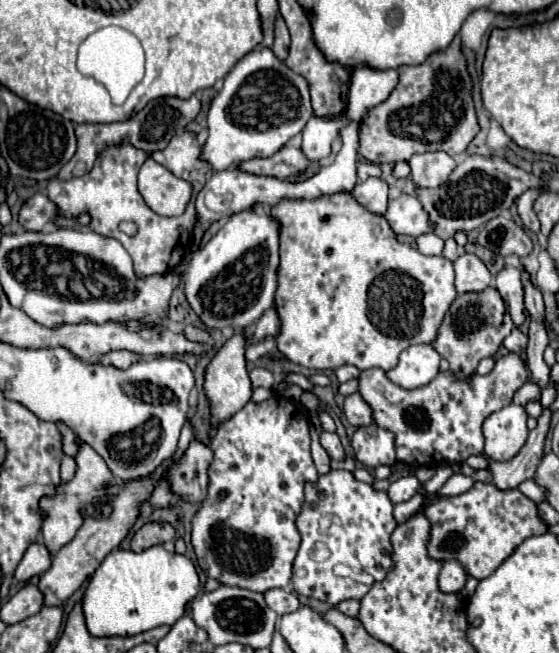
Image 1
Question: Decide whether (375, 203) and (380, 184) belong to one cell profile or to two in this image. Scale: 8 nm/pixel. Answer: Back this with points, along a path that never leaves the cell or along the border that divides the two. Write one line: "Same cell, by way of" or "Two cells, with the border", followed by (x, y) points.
Same cell, by way of (379, 194)

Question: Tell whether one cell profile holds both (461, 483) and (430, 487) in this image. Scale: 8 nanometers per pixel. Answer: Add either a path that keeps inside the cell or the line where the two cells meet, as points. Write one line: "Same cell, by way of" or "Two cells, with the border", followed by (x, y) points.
Two cells, with the border (437, 494), (440, 491), (440, 489), (442, 489), (446, 481), (455, 472)

